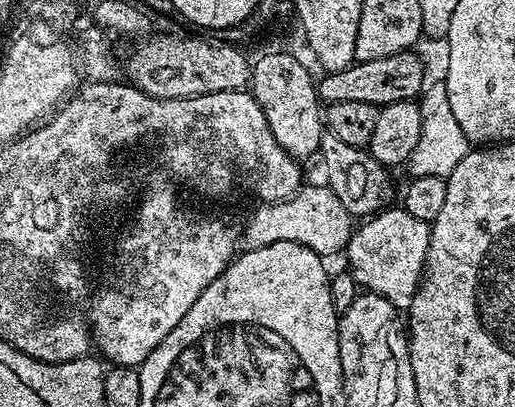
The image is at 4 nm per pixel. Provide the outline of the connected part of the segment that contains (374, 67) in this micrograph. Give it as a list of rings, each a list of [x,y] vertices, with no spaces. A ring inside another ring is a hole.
[[[416,51],[386,55],[386,59],[361,61],[337,73],[324,73],[316,81],[316,95],[325,106],[334,103],[370,103],[383,107],[399,101],[410,101],[421,96],[425,88],[424,65]]]

